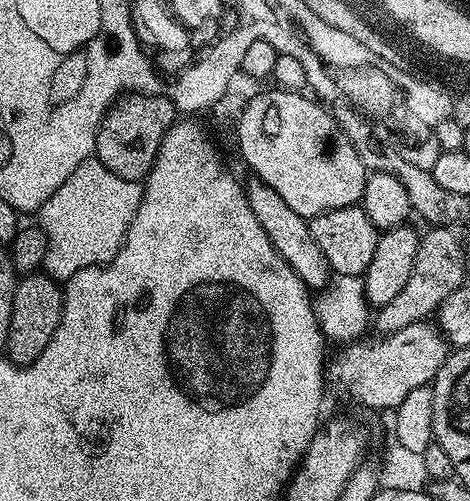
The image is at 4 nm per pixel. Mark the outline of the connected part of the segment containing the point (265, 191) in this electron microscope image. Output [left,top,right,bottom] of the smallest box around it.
[243,178,330,289]

